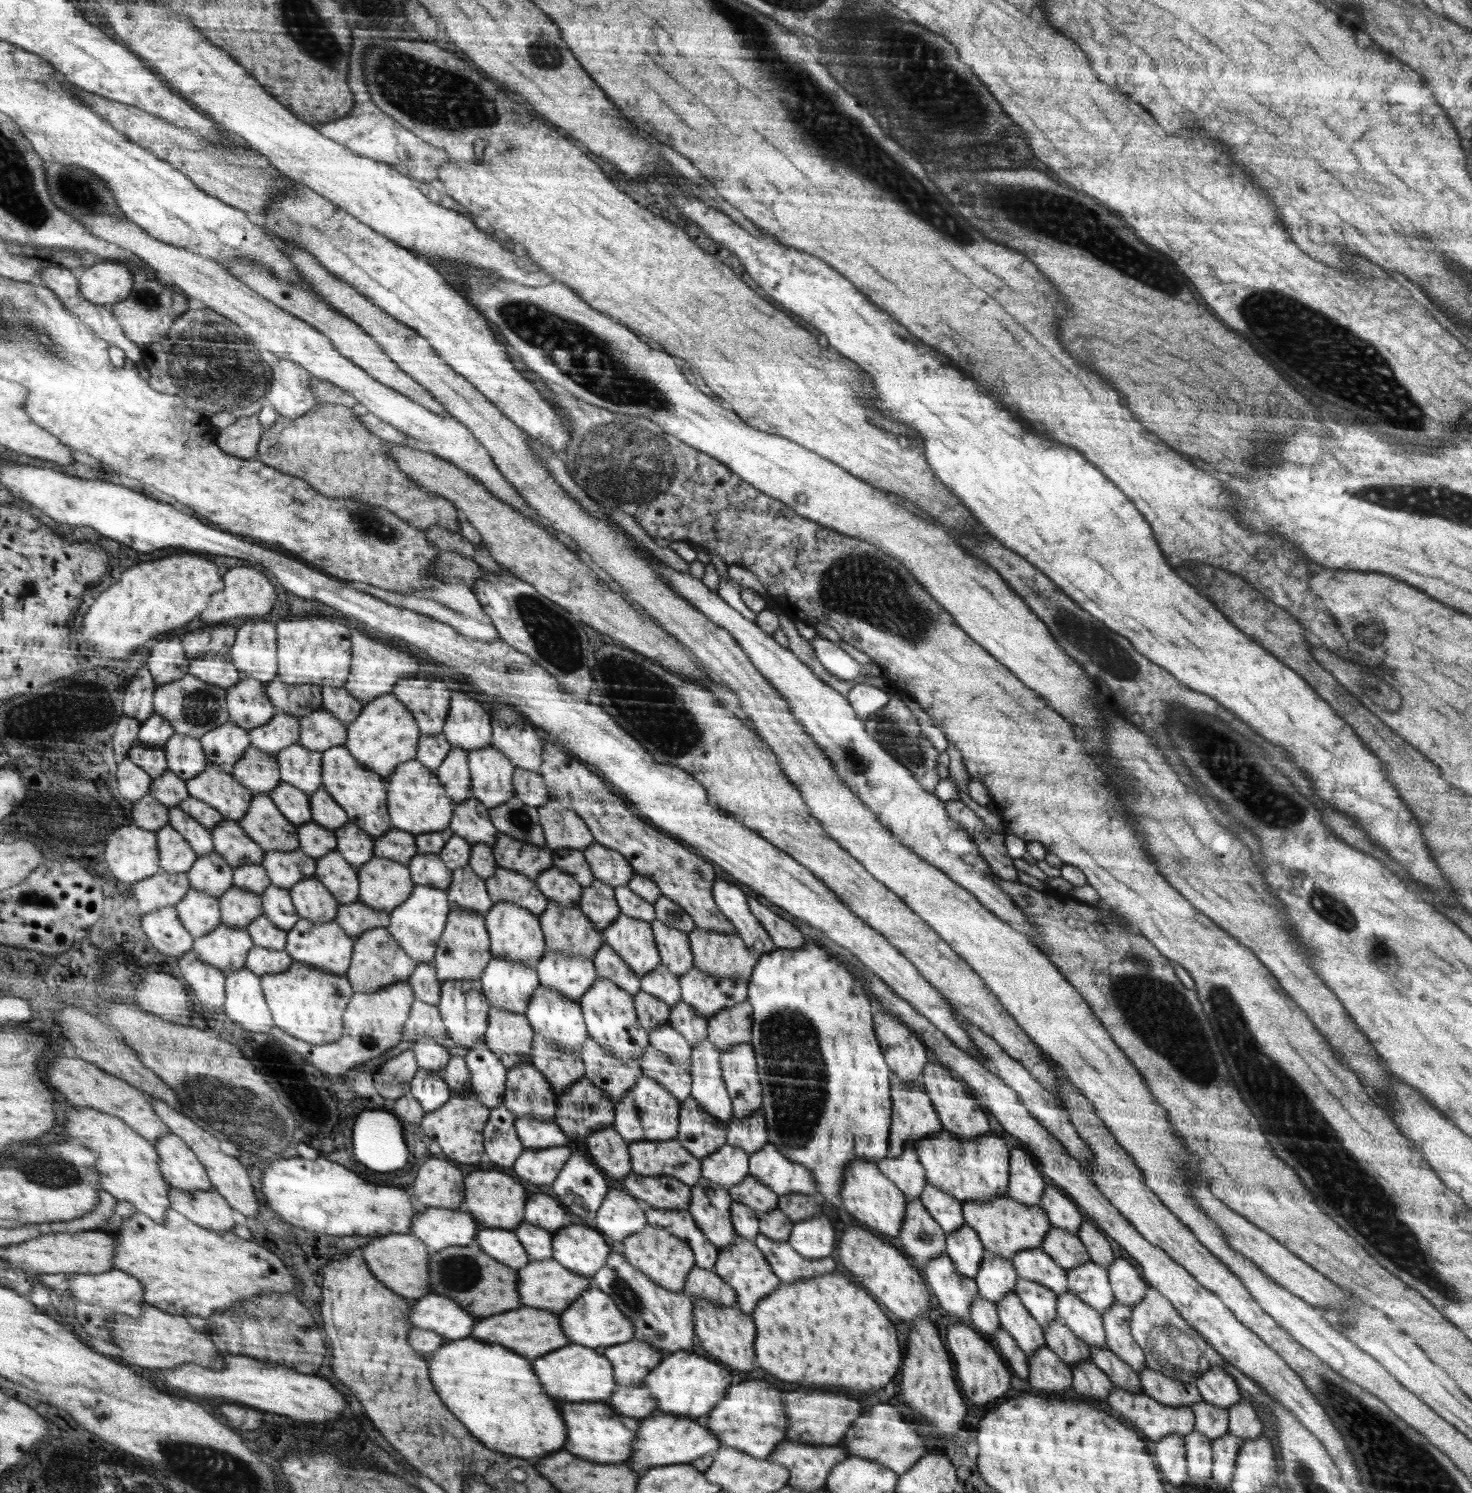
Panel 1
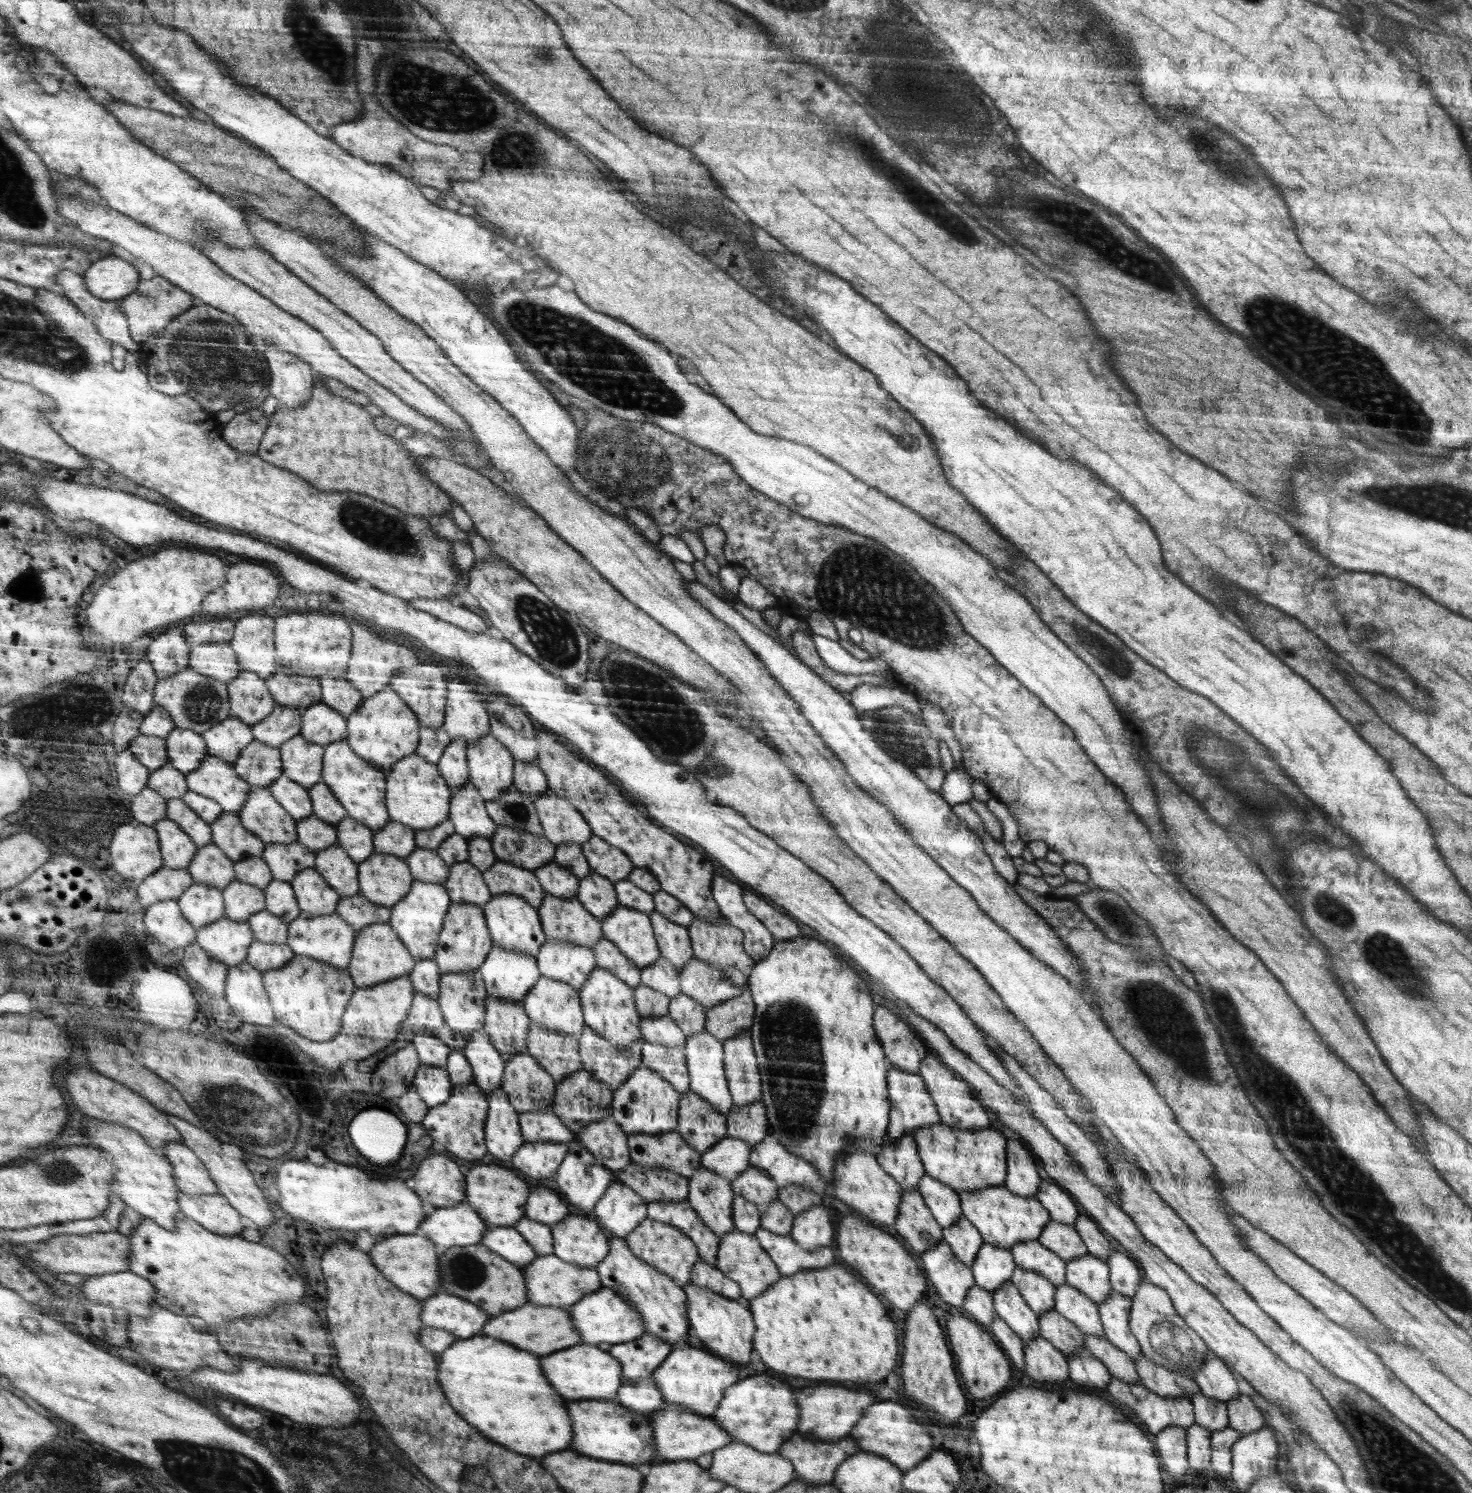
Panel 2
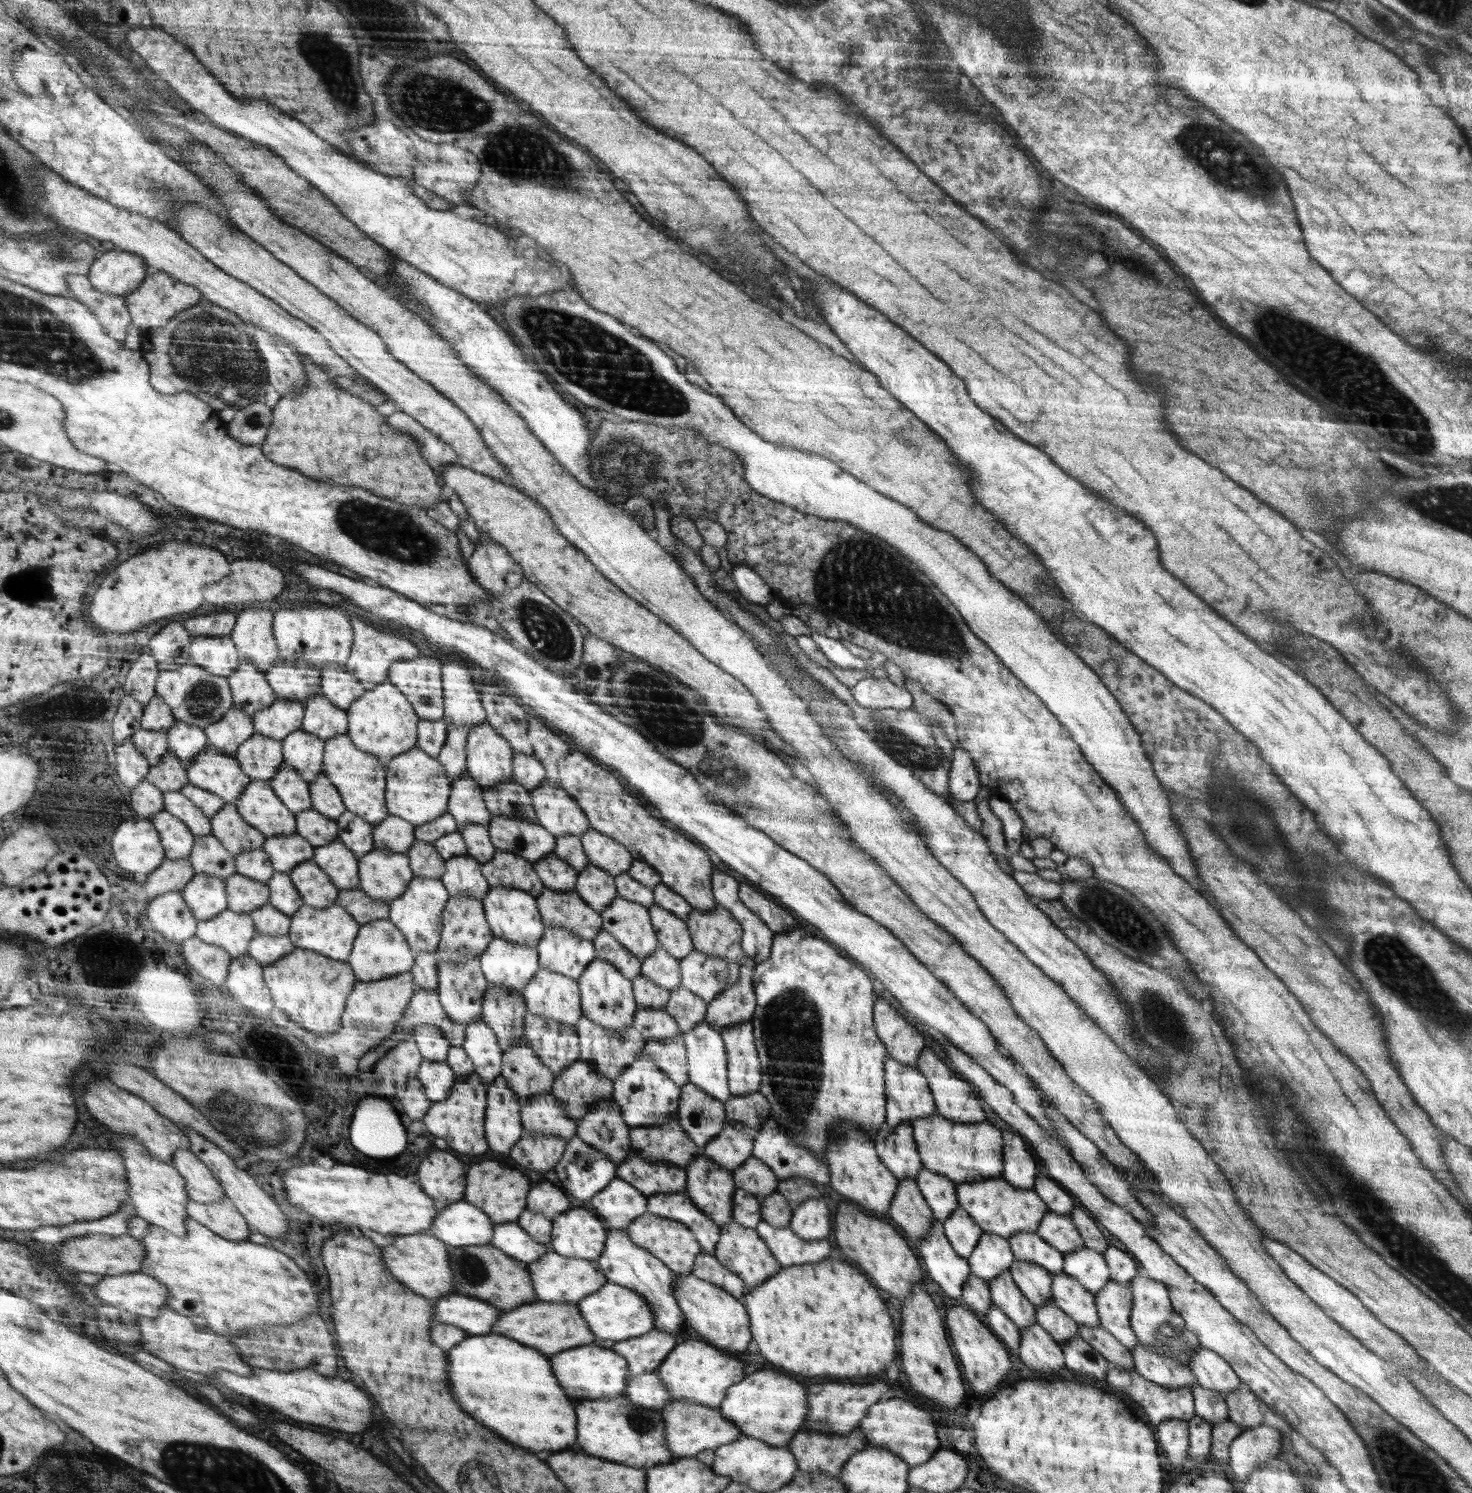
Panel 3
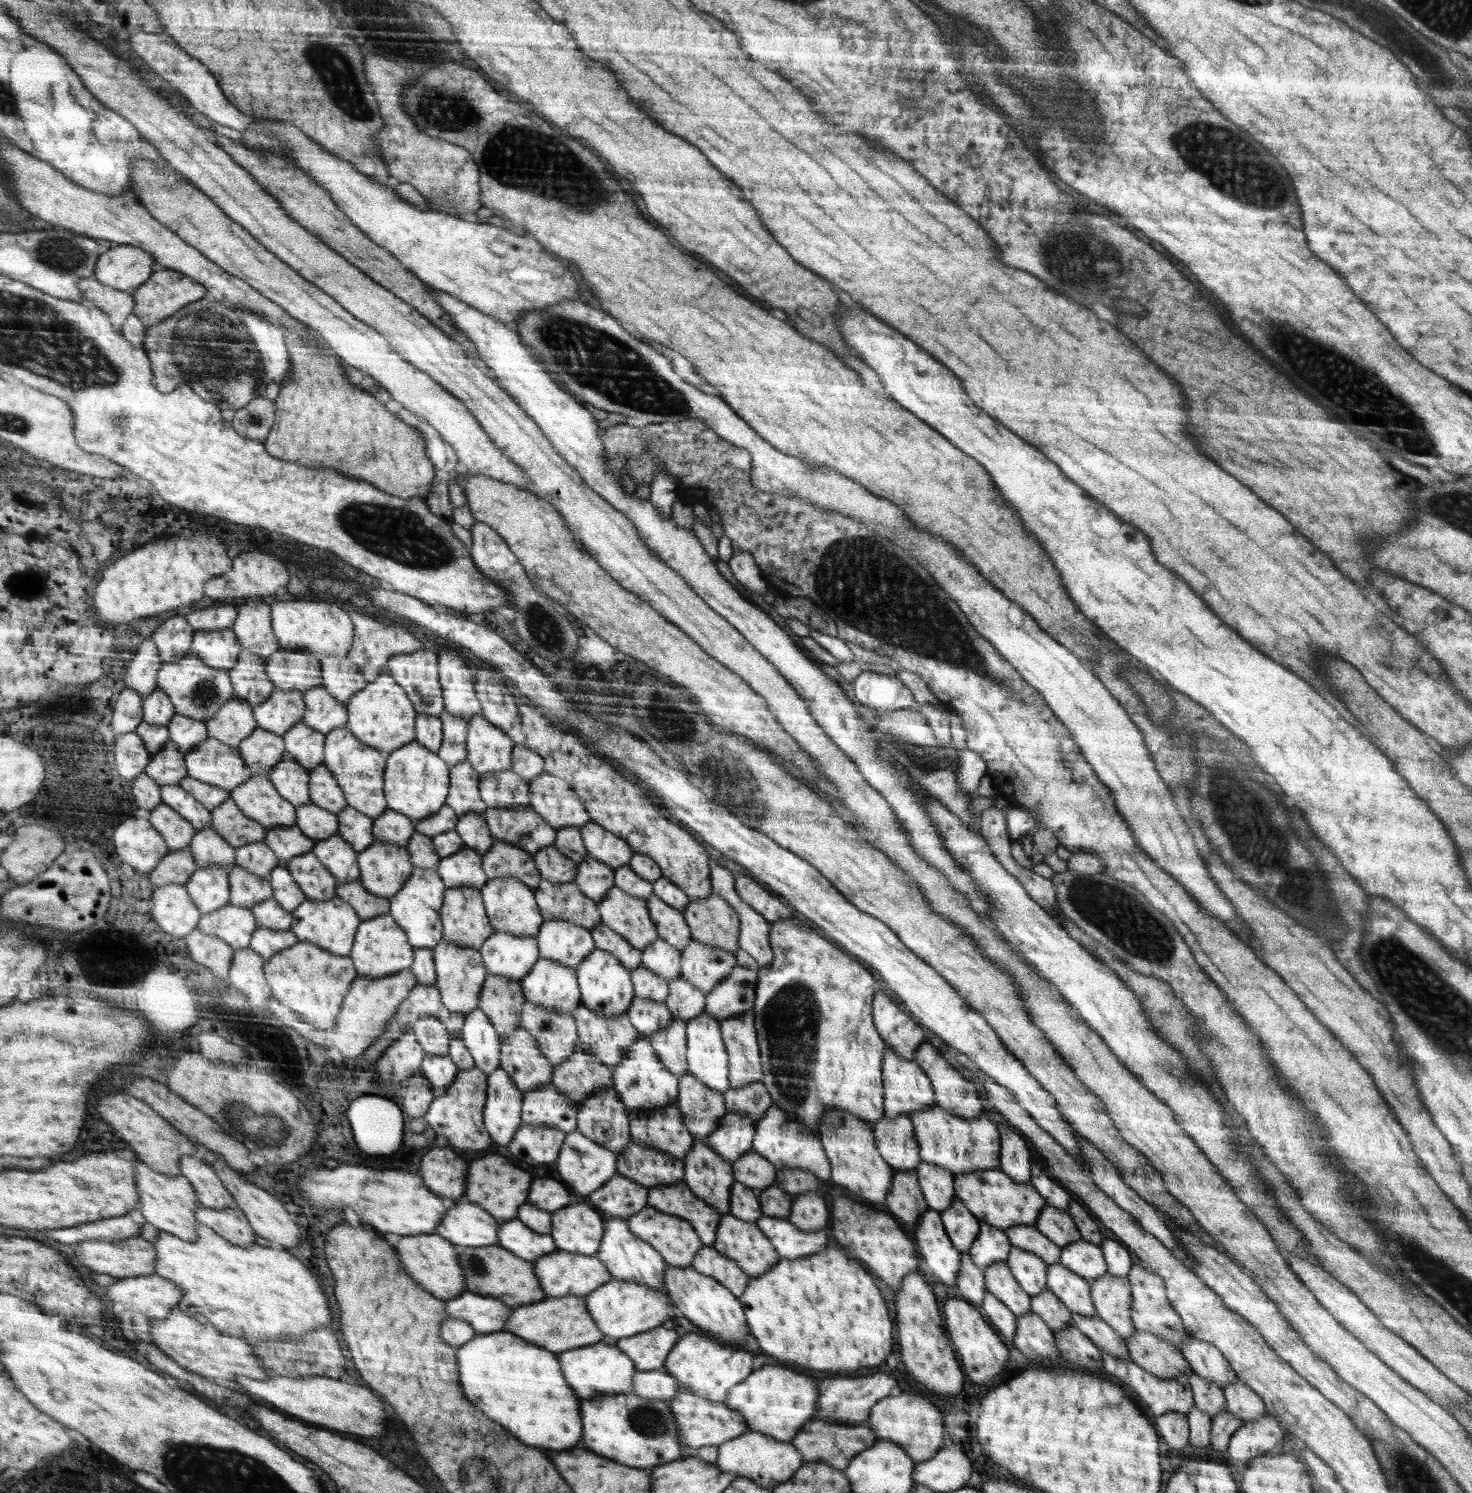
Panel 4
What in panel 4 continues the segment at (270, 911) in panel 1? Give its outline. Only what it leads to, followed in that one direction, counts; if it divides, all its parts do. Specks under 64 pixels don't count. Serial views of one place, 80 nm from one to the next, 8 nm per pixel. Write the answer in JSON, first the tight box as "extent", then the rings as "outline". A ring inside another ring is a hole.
{"extent":[268,867,306,912],"outline":[[[274,867],[270,871],[268,879],[274,888],[273,899],[290,912],[306,899],[299,888],[299,884],[294,882],[290,871],[286,867]]]}

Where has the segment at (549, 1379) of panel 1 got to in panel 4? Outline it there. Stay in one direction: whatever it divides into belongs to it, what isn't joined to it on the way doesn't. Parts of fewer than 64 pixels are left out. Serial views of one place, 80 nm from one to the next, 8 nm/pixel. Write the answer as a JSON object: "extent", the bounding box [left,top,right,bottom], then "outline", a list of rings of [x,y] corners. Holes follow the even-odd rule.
{"extent":[559,1343,635,1399],"outline":[[[596,1343],[567,1350],[559,1353],[560,1366],[564,1366],[564,1374],[568,1378],[568,1384],[580,1394],[581,1399],[607,1397],[620,1393],[630,1393],[633,1390],[635,1376],[635,1364],[620,1347],[607,1343]]]}

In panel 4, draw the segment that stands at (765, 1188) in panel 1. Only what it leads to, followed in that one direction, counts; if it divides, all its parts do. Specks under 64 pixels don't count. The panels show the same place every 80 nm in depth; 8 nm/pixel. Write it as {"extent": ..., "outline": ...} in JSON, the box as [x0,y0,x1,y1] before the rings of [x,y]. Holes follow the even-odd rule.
{"extent":[731,1149,775,1193],"outline":[[[754,1149],[741,1154],[731,1166],[734,1168],[736,1180],[757,1193],[775,1182],[775,1166]]]}

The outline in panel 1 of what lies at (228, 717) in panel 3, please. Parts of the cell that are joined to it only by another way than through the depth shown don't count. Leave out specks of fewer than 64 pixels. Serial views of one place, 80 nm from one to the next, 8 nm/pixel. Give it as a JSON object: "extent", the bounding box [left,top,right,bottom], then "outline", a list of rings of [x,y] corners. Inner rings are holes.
{"extent":[201,720,251,773],"outline":[[[232,720],[219,729],[205,734],[201,741],[209,764],[221,766],[232,773],[244,751],[251,746],[250,732],[240,728]]]}

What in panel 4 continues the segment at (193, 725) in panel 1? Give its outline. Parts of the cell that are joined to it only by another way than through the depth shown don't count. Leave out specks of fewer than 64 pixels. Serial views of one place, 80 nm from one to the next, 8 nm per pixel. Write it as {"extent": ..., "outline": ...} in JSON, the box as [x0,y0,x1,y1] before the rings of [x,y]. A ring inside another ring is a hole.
{"extent":[159,648,237,724],"outline":[[[193,648],[180,660],[163,663],[162,670],[159,672],[159,686],[171,696],[178,713],[206,724],[217,716],[228,701],[237,696],[231,671],[212,668],[194,652]]]}

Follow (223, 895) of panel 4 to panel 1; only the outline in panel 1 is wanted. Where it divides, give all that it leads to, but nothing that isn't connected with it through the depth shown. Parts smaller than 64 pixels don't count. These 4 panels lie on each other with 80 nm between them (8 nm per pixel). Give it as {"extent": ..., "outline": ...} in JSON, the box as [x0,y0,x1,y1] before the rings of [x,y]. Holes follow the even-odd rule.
{"extent":[177,889,223,939],"outline":[[[192,889],[177,907],[180,918],[196,939],[206,936],[223,924],[222,900],[208,896],[206,892]]]}

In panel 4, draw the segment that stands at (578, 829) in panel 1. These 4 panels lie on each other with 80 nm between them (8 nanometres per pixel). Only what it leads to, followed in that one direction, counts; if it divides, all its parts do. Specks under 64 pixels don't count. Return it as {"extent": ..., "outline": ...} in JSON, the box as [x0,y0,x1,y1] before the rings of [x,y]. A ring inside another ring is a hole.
{"extent":[529,771,591,832],"outline":[[[544,771],[535,776],[534,781],[529,782],[530,805],[538,814],[542,815],[544,822],[552,826],[558,832],[567,828],[582,828],[591,822],[590,815],[579,795],[560,775],[550,774]]]}

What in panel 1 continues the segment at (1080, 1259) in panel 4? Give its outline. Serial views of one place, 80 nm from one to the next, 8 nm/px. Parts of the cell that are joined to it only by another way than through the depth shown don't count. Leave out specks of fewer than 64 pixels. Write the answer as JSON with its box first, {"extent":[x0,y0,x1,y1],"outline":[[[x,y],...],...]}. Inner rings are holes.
{"extent":[1067,1260,1115,1315],"outline":[[[1091,1260],[1067,1270],[1067,1282],[1070,1284],[1068,1292],[1088,1303],[1100,1315],[1115,1302],[1107,1268]]]}

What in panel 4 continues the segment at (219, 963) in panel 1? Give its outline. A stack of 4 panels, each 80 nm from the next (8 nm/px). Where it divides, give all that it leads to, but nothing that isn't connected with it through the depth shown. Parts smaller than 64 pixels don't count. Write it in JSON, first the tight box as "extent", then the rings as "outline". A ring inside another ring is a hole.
{"extent":[199,904,258,951],"outline":[[[235,904],[203,915],[199,927],[211,935],[223,938],[236,951],[250,945],[251,938],[258,928],[251,909]]]}

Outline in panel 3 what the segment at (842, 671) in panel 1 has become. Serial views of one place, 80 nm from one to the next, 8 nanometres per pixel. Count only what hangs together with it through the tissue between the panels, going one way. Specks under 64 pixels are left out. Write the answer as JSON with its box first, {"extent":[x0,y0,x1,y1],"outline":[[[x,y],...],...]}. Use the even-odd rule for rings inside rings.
{"extent":[812,634,886,669],"outline":[[[812,634],[820,650],[836,665],[845,669],[877,669],[884,666],[886,656],[876,654],[869,659],[854,656],[844,645],[843,640],[828,638],[824,634]]]}

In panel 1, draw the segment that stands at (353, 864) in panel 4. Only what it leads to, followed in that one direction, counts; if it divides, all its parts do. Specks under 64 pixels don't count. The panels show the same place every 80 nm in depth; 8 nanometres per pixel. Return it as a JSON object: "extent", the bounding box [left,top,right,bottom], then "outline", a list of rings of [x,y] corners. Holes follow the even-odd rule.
{"extent":[314,850,359,905],"outline":[[[337,850],[317,860],[314,876],[331,892],[340,905],[359,899],[358,870]]]}

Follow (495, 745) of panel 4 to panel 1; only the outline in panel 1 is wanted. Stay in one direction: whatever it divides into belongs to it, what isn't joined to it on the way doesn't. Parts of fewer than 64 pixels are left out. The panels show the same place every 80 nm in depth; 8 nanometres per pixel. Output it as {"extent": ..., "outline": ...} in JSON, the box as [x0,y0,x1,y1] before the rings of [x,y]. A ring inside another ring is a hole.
{"extent":[467,747,516,808],"outline":[[[496,747],[467,753],[471,792],[486,808],[492,808],[516,796],[513,787],[513,763]]]}

